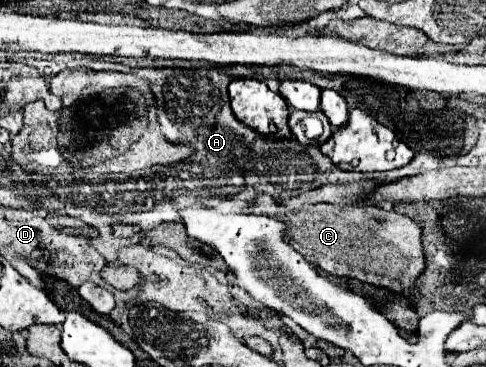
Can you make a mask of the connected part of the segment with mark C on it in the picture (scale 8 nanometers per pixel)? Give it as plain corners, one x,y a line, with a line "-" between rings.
260,195
244,213
268,215
288,225
286,241
302,253
312,265
328,271
340,279
358,279
390,291
408,291
424,271
424,251
420,245
420,227
406,215
396,211
382,211
370,203
336,205
314,203
290,209
276,203
270,195

